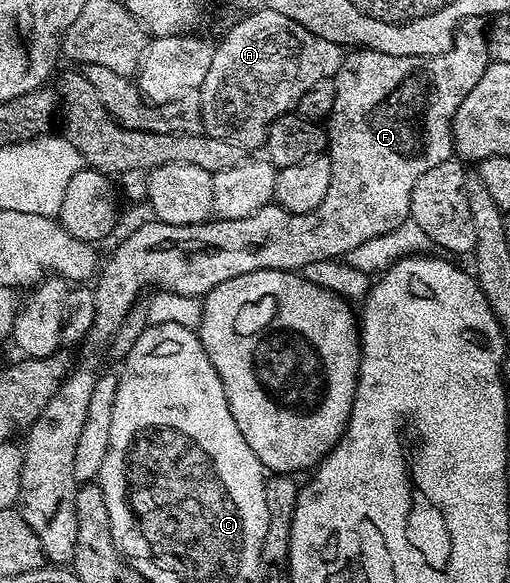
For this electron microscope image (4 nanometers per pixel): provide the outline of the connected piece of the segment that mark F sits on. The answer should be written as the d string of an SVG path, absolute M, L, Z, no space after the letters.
M468 17L458 25L451 47L434 57L387 55L364 47L354 48L344 54L341 69L335 76L335 107L327 118L327 156L331 163L331 187L327 187L327 195L323 195L323 203L319 203L315 211L292 213L276 203L270 203L243 219L230 221L210 219L199 225L172 225L149 219L146 225L127 234L106 261L104 258L95 277L97 285L92 286L95 295L95 321L79 343L81 357L79 353L73 372L61 384L59 391L51 395L51 403L43 407L43 415L39 415L39 419L35 419L35 423L29 426L24 434L25 443L23 442L21 450L21 486L17 492L16 504L23 519L27 519L31 531L39 535L39 543L43 543L43 551L50 562L69 563L73 560L77 538L75 495L79 488L75 477L75 447L78 446L79 435L83 435L83 423L87 423L91 395L102 372L101 356L107 353L114 335L121 329L121 324L129 320L131 307L138 304L140 297L137 296L148 285L154 285L152 288L157 291L204 298L219 283L227 283L227 279L235 279L251 271L300 271L307 263L344 258L355 251L359 243L367 243L367 239L375 239L375 235L395 231L399 223L410 220L411 191L415 191L415 183L419 183L419 178L426 171L431 171L431 167L439 167L439 163L454 156L455 111L459 111L459 103L463 103L463 99L471 95L475 83L483 79L483 71L491 63L487 51L488 34L486 18Z

